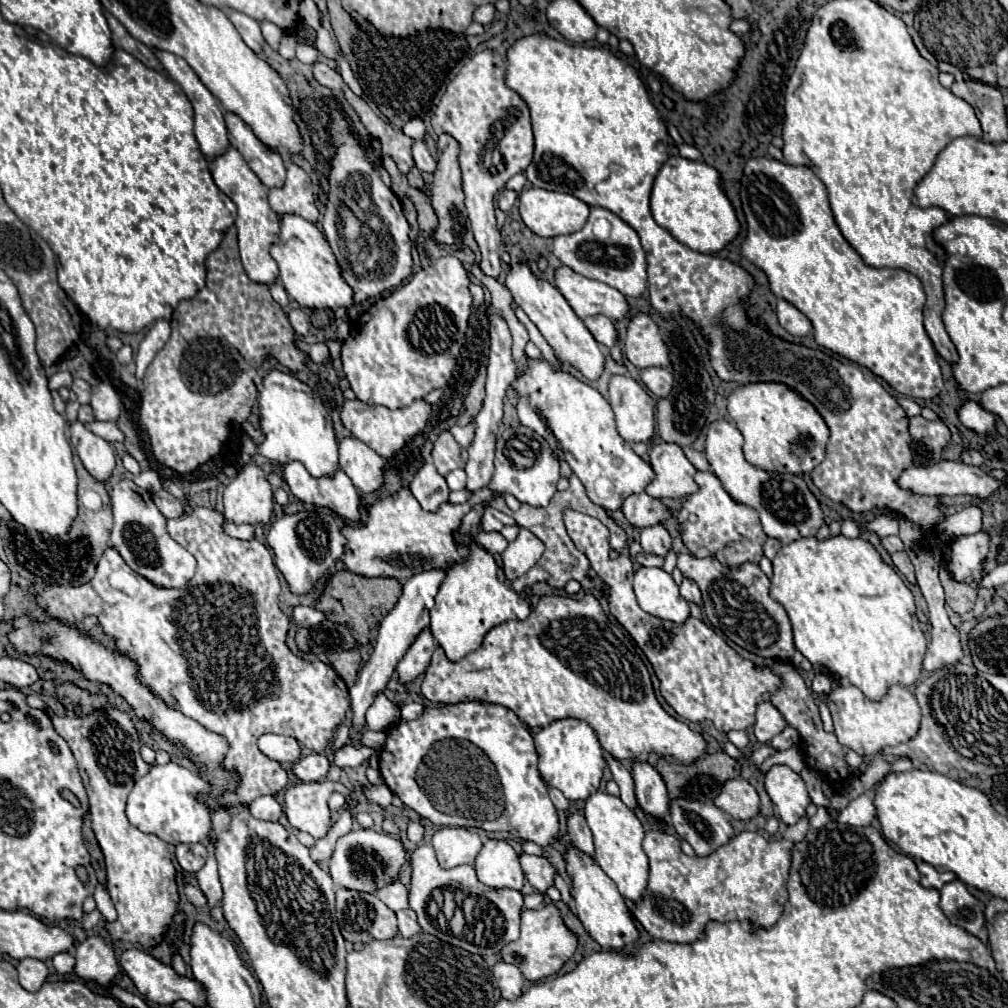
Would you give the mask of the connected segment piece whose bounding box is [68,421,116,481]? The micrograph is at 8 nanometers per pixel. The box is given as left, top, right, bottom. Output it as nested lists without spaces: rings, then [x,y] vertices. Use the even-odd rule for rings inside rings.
[[[74,421],[70,425],[68,435],[70,435],[70,445],[76,449],[88,473],[94,475],[98,481],[106,481],[112,469],[116,467],[116,453],[108,445],[108,441],[88,431],[86,425],[80,421]]]

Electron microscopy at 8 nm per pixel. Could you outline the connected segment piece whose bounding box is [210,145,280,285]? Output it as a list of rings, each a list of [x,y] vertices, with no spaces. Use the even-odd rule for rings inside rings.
[[[232,145],[224,153],[214,157],[210,161],[210,167],[212,167],[212,177],[214,177],[214,183],[218,185],[218,189],[222,193],[226,193],[238,207],[236,229],[238,229],[238,243],[240,243],[240,257],[242,257],[244,271],[256,283],[264,283],[264,285],[274,283],[278,277],[278,265],[270,257],[268,249],[272,243],[278,241],[280,217],[268,205],[268,187],[254,175],[254,171],[246,165],[242,155]]]

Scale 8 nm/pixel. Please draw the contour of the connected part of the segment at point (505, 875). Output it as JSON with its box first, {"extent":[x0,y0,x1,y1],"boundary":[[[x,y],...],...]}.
{"extent":[476,839,524,889],"boundary":[[[488,839],[476,857],[478,879],[488,887],[522,889],[524,873],[520,857],[504,839]]]}

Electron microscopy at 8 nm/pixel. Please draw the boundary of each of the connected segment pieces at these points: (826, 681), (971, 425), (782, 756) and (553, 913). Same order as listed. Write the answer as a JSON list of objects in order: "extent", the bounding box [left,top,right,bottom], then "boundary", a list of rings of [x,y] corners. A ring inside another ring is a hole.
[{"extent":[812,673,832,695],"boundary":[[[816,673],[816,677],[812,679],[812,691],[826,695],[826,693],[830,693],[830,689],[832,689],[830,677],[824,675],[824,673]]]},{"extent":[958,401,996,435],"boundary":[[[968,401],[966,405],[962,405],[960,411],[958,411],[958,415],[960,415],[962,425],[966,425],[968,429],[972,429],[972,431],[976,431],[976,433],[980,433],[980,435],[986,435],[986,433],[990,433],[990,431],[994,429],[996,415],[984,411],[984,409],[982,409],[978,403],[974,403],[974,401]]]},{"extent":[760,747,806,773],"boundary":[[[792,747],[792,749],[786,749],[786,751],[778,751],[774,757],[766,759],[760,769],[766,773],[770,769],[770,765],[788,765],[792,771],[800,773],[804,767],[806,767],[806,761],[804,761],[804,755],[802,755],[802,749],[800,747]]]},{"extent":[500,903,578,981],"boundary":[[[550,903],[542,909],[524,909],[522,911],[522,927],[520,927],[520,939],[514,943],[508,943],[500,955],[506,963],[516,965],[522,975],[528,981],[540,981],[544,977],[550,977],[562,969],[562,965],[576,953],[578,937],[564,925],[560,909]]]}]

